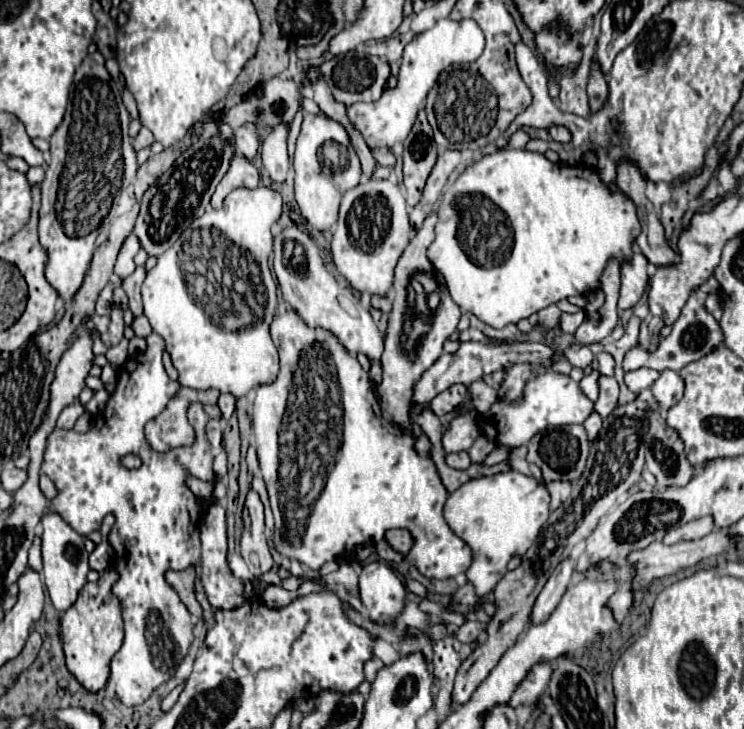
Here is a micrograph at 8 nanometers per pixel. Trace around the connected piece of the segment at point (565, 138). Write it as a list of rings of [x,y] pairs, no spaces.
[[[551,125],[549,127],[549,135],[557,143],[569,143],[571,141],[571,133],[565,127],[561,127],[561,125]]]

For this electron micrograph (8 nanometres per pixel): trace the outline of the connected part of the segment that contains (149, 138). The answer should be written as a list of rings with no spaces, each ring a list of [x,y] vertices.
[[[141,127],[141,131],[139,131],[137,139],[133,141],[135,151],[139,151],[139,149],[143,149],[143,147],[149,147],[151,143],[153,143],[153,133],[151,133],[147,127]]]

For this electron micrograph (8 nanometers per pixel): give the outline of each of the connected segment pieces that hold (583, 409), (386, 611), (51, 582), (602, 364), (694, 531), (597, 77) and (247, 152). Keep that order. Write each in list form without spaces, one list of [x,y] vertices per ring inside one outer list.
[[[543,373],[535,379],[531,379],[523,389],[523,399],[505,403],[495,401],[489,409],[483,433],[501,445],[507,445],[511,449],[527,445],[531,437],[541,433],[547,427],[561,427],[561,425],[579,425],[593,413],[595,403],[581,391],[579,383],[573,381],[569,375],[563,373]]]
[[[369,563],[359,577],[359,595],[377,623],[391,623],[405,605],[405,587],[385,563]]]
[[[45,513],[41,519],[41,525],[43,525],[43,535],[41,535],[43,579],[45,579],[45,585],[47,585],[47,591],[51,595],[55,609],[63,613],[67,607],[75,603],[79,589],[87,583],[89,553],[85,551],[85,537],[75,533],[57,513]]]
[[[601,351],[601,353],[597,353],[597,359],[599,359],[599,373],[611,377],[613,375],[613,365],[615,365],[613,357],[609,353],[603,353]]]
[[[701,517],[695,521],[689,521],[687,525],[681,525],[677,529],[669,529],[665,535],[665,543],[677,543],[677,541],[687,541],[687,539],[701,539],[707,533],[713,531],[713,517]]]
[[[595,61],[591,63],[591,75],[589,75],[587,93],[589,93],[589,105],[591,105],[591,109],[593,111],[601,109],[605,99],[607,99],[607,79],[603,77],[603,73],[599,71],[599,65]]]
[[[245,125],[237,131],[237,149],[247,157],[247,161],[255,163],[259,155],[259,141],[257,141],[257,129],[253,125]]]

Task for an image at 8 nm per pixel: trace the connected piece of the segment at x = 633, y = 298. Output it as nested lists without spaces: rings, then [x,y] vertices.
[[[635,253],[631,261],[625,261],[621,267],[621,297],[619,309],[631,309],[647,289],[647,257]]]

